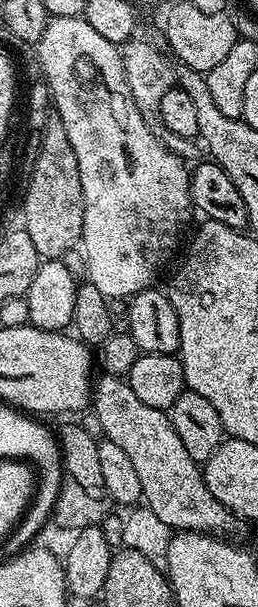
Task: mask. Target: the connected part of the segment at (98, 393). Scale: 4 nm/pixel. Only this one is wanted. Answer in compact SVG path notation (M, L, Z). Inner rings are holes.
M101 375L95 381L90 408L96 411L96 420L104 431L103 439L126 450L142 482L143 503L154 510L166 526L176 532L228 534L224 532L238 524L232 511L210 494L201 465L190 458L186 446L182 446L182 438L178 438L178 430L174 430L171 415L163 408L146 406L146 402L141 402L134 390L130 390L127 379Z

